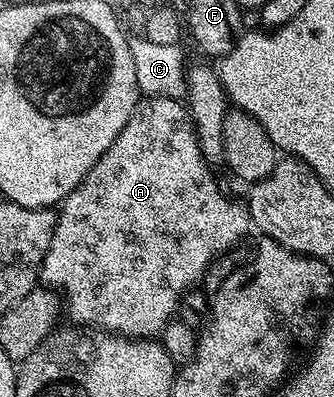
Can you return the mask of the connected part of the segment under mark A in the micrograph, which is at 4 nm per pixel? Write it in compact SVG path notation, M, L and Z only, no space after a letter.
M144 97L129 116L125 128L113 140L113 144L93 164L93 168L85 176L85 180L64 198L57 210L53 240L49 240L49 252L45 252L43 266L39 269L39 277L44 287L50 288L61 295L65 303L65 314L72 318L79 328L105 330L109 334L121 334L125 338L154 339L167 326L170 318L176 317L179 302L188 290L198 287L204 281L207 267L216 258L244 241L243 233L249 230L249 215L242 201L234 202L227 198L225 191L219 187L215 174L210 170L208 158L201 152L199 141L195 135L195 127L191 125L191 116L187 113L184 103L174 98Z

